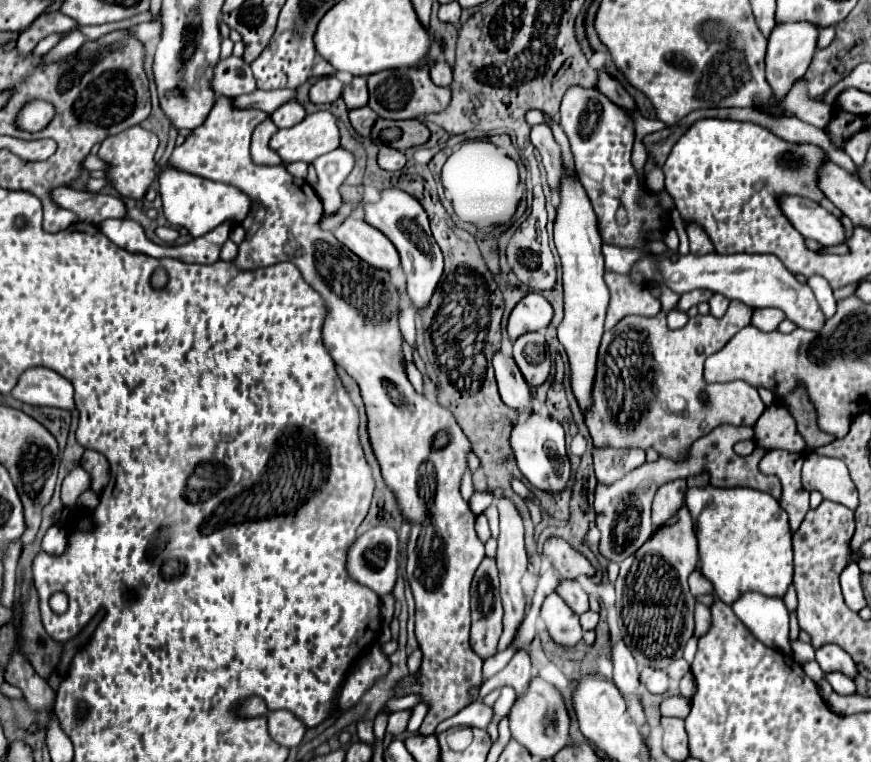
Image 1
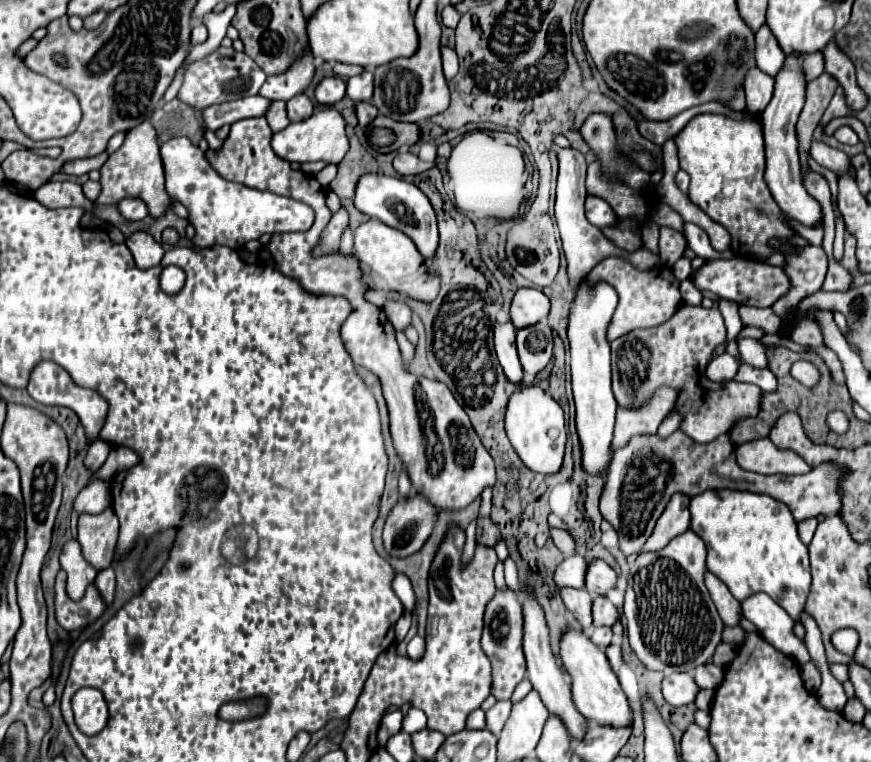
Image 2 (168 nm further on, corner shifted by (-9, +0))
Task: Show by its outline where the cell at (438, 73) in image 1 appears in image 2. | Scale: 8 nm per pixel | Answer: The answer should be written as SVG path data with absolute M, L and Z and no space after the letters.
M442 47L442 63L444 63L444 77L450 81L458 73L458 55L450 47Z

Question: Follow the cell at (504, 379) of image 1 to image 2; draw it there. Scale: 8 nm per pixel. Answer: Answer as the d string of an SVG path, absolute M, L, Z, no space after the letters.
M496 323L494 327L494 347L496 347L496 355L498 361L508 377L510 383L520 385L524 379L524 369L520 365L518 359L518 351L516 351L516 329L512 323L500 325Z

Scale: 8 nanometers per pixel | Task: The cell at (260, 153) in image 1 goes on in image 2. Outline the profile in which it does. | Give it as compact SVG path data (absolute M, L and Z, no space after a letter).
M274 101L274 105L270 105L270 113L266 113L268 125L272 129L272 133L278 133L280 129L288 127L290 119L286 117L286 103L284 101Z

